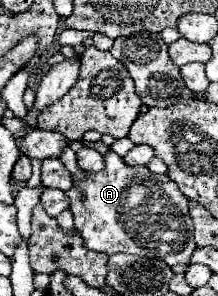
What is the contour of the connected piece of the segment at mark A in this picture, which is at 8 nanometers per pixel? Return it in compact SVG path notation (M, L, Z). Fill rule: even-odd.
M108 150L106 168L100 172L88 174L86 184L74 182L74 188L66 192L70 198L70 210L74 212L74 226L84 238L84 246L96 252L124 252L146 258L158 258L168 266L190 264L190 256L196 250L194 242L194 224L188 214L188 198L176 188L176 182L168 174L154 174L146 166L128 166L116 152ZM74 190L80 192L80 198L74 196Z

